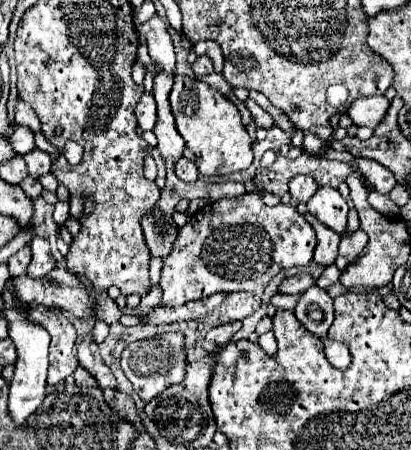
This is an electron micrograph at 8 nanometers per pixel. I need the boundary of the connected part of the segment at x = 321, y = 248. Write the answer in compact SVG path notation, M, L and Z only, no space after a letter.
M305 214L305 220L315 228L317 232L317 248L315 248L315 256L313 262L315 264L323 264L323 266L331 266L337 258L337 250L339 250L339 234L333 230L327 230L327 226L323 226L319 220L315 220L311 214Z

